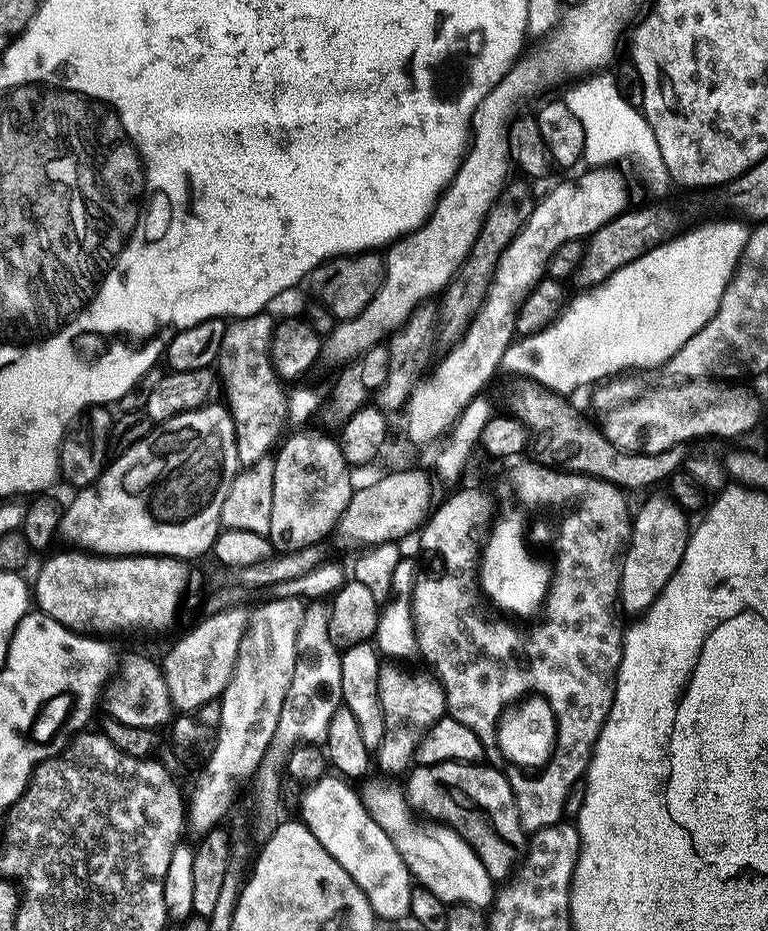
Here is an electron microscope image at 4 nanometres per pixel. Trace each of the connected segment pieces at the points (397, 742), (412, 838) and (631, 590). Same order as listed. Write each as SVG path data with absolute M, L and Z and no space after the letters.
M381 663L378 674L378 698L382 706L384 733L382 742L374 750L374 760L380 763L386 774L407 773L413 763L418 742L428 727L446 714L444 687L440 685L440 679L428 670L403 672L396 664L399 663Z
M368 778L363 781L364 785L359 785L360 800L366 806L366 810L370 814L370 818L374 818L374 822L378 822L378 826L382 826L382 830L386 830L386 834L394 842L394 850L398 850L398 854L402 854L402 862L408 864L408 873L411 874L413 881L419 887L430 890L430 894L438 894L445 905L453 905L455 903L467 903L473 906L484 906L489 903L490 897L494 892L493 881L488 879L488 871L486 866L480 864L478 854L474 854L474 850L461 838L453 828L439 822L429 822L427 819L420 819L416 824L417 817L414 815L413 807L408 803L408 798L403 787L400 788L395 784L395 779L382 778L386 780L372 780Z
M652 496L640 509L635 509L632 538L620 566L620 608L623 611L642 614L649 608L666 582L670 582L674 570L678 570L682 554L686 554L690 535L688 516L675 504L677 501L668 496Z

